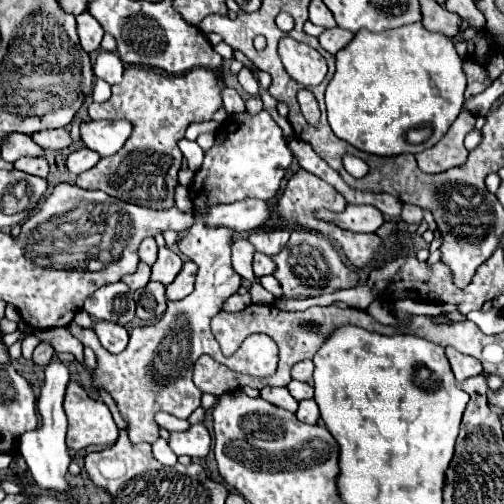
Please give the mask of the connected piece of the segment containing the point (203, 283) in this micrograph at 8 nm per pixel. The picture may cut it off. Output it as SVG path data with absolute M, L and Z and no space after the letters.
M198 219L190 231L186 231L186 235L178 241L178 249L198 265L194 293L182 301L168 301L168 309L158 323L134 327L130 331L128 347L122 353L108 353L92 329L70 325L70 331L84 345L94 349L98 357L94 385L104 387L118 403L122 417L128 421L128 435L132 443L154 443L158 439L158 427L154 421L158 411L172 413L178 419L188 419L190 413L200 407L202 391L192 383L192 369L200 355L210 355L228 369L252 377L268 377L276 371L278 347L266 335L256 333L248 336L232 357L224 357L218 341L210 331L210 319L222 309L230 295L238 293L242 285L242 277L230 265L230 247L234 243L234 235L234 229L224 225L212 227L202 219Z

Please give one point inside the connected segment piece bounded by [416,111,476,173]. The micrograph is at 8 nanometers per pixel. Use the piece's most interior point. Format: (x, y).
(449, 152)

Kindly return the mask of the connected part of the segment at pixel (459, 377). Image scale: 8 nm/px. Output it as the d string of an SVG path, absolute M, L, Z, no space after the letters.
M456 351L456 355L448 355L448 361L452 365L452 371L456 375L456 381L464 381L468 377L474 377L474 375L480 375L484 373L484 367L478 359L474 357L468 357L468 355L462 355Z

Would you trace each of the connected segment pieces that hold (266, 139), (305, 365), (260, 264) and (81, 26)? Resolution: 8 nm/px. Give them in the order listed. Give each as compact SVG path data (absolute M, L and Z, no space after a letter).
M248 111L240 115L230 115L226 123L216 131L216 143L204 153L204 163L196 171L190 185L190 199L198 213L208 211L220 203L236 203L248 197L272 199L280 181L290 167L294 153L290 151L282 129L272 121L268 111L250 115Z
M302 361L302 363L296 363L296 365L292 367L290 373L292 373L292 379L298 379L298 381L310 381L312 369L314 369L312 361Z
M264 253L254 255L254 275L256 275L256 279L260 279L264 275L272 275L274 269L276 269L276 263L272 261L272 257L268 257Z
M88 11L80 13L76 17L76 21L78 21L78 35L80 35L82 49L86 49L88 53L100 49L100 41L102 41L102 35L104 35L102 25Z

